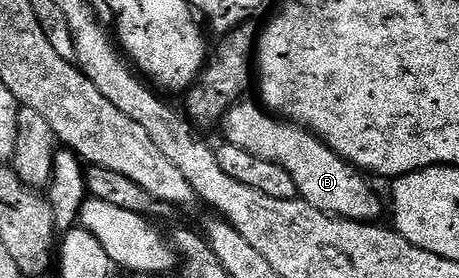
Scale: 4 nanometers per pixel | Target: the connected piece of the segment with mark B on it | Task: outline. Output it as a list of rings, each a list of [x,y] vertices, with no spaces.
[[[246,102],[235,103],[222,118],[220,130],[226,134],[225,142],[229,146],[282,167],[284,173],[292,177],[298,198],[312,205],[312,209],[320,209],[338,219],[351,219],[354,223],[381,220],[378,218],[382,215],[382,199],[366,184],[367,176],[363,172],[350,166],[309,130],[267,113],[257,102]]]

